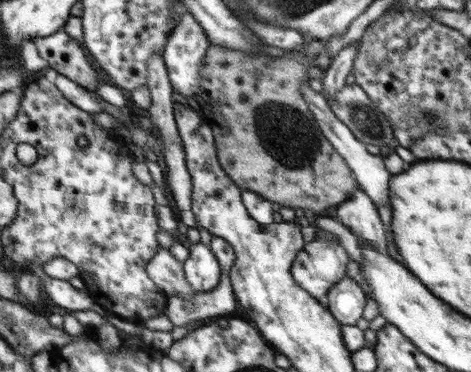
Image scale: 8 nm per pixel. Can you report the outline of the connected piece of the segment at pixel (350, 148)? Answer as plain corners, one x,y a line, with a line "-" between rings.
308,81
303,82
301,86
302,96
309,103
311,113
314,114
314,118
318,121
319,126
322,127
323,134
326,135
327,140
338,150
338,153
341,154
347,165
353,170
354,177
357,179
357,185
363,188
363,191
373,200
377,207
381,203
389,203
388,183
392,174
385,167
384,157
368,152
366,144
358,141
349,130
349,127
333,113
323,93
315,92
309,86

